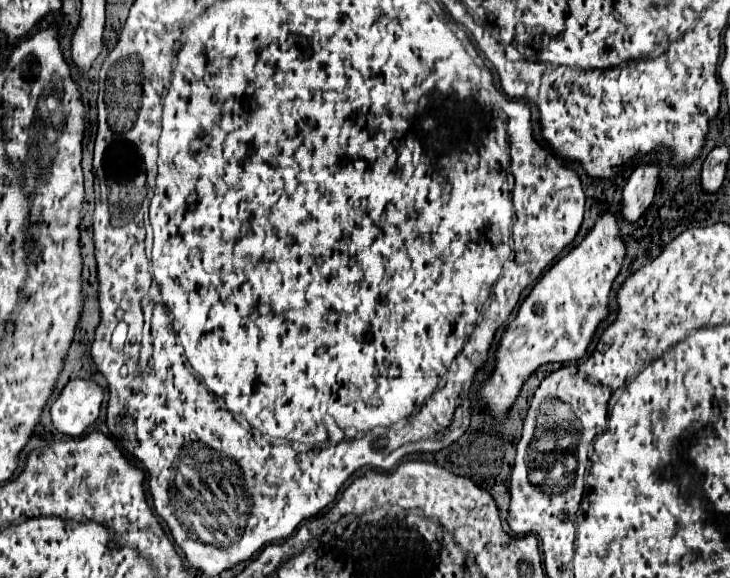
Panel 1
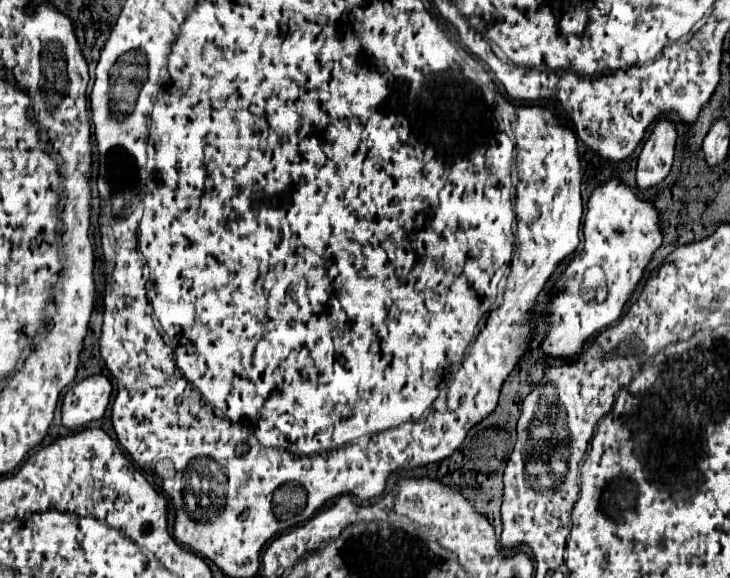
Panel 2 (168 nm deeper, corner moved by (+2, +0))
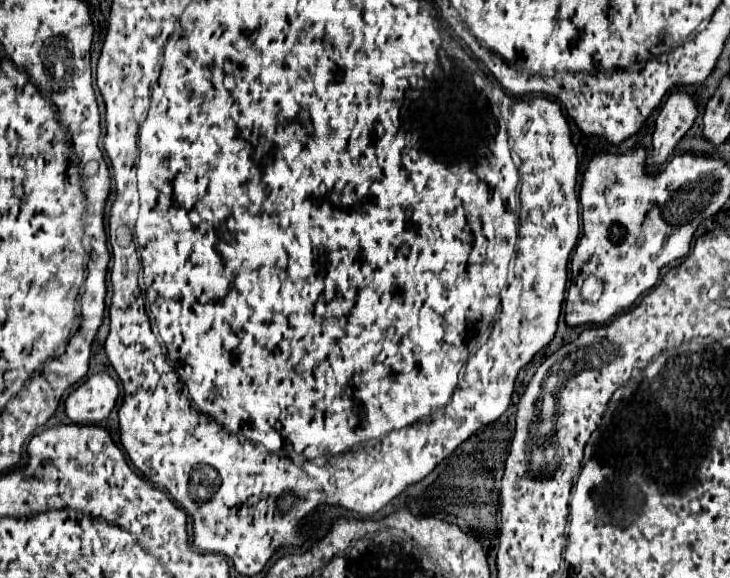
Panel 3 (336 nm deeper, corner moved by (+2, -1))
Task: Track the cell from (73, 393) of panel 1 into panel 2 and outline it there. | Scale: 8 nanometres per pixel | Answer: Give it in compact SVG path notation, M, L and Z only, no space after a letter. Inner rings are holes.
M92 375L72 385L62 399L62 425L80 429L104 415L112 395L112 383L106 375Z

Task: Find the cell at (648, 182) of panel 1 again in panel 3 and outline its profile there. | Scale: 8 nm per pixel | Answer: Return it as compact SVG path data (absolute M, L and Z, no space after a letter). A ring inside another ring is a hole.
M674 92L662 104L656 118L656 130L652 134L654 164L664 164L674 152L678 140L690 130L696 118L696 104L686 92Z

